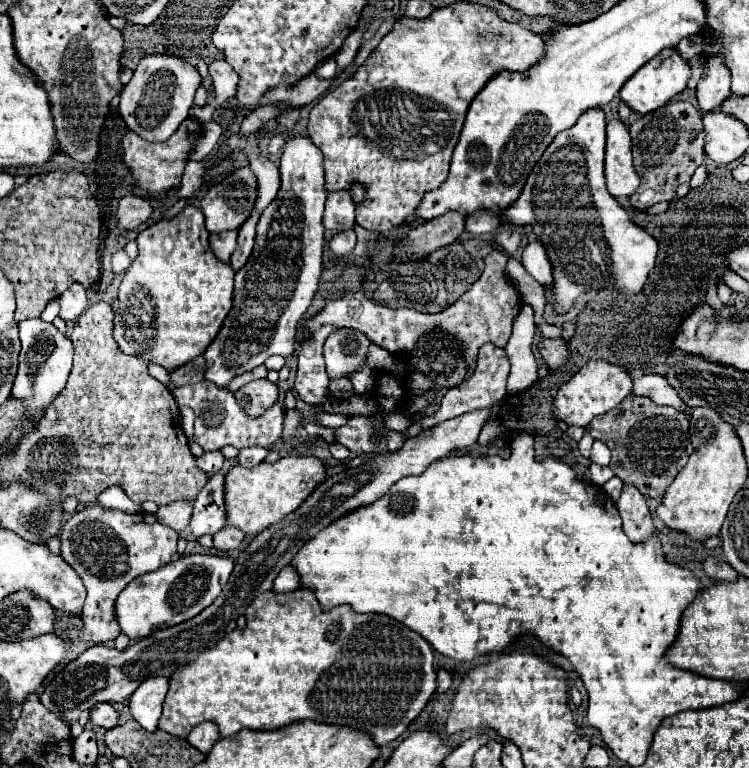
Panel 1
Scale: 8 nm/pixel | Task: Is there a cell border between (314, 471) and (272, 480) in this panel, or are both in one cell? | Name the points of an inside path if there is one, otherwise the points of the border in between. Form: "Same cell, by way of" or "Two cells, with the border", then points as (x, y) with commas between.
Same cell, by way of (293, 469)

